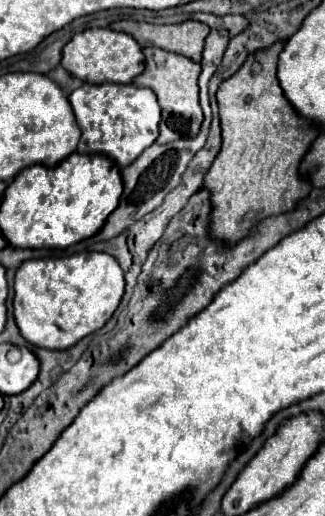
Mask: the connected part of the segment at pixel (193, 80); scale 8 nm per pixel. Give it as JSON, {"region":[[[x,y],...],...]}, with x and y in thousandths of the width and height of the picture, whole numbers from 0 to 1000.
{"region":[[[462,89],[437,97],[449,109],[449,136],[412,155],[418,167],[443,167],[474,174],[486,186],[486,202],[498,209],[498,236],[492,236],[492,264],[486,275],[535,275],[554,267],[597,267],[615,256],[615,240],[628,233],[622,209],[609,198],[609,147],[622,128],[578,116],[572,109],[511,101],[498,93]]]}

